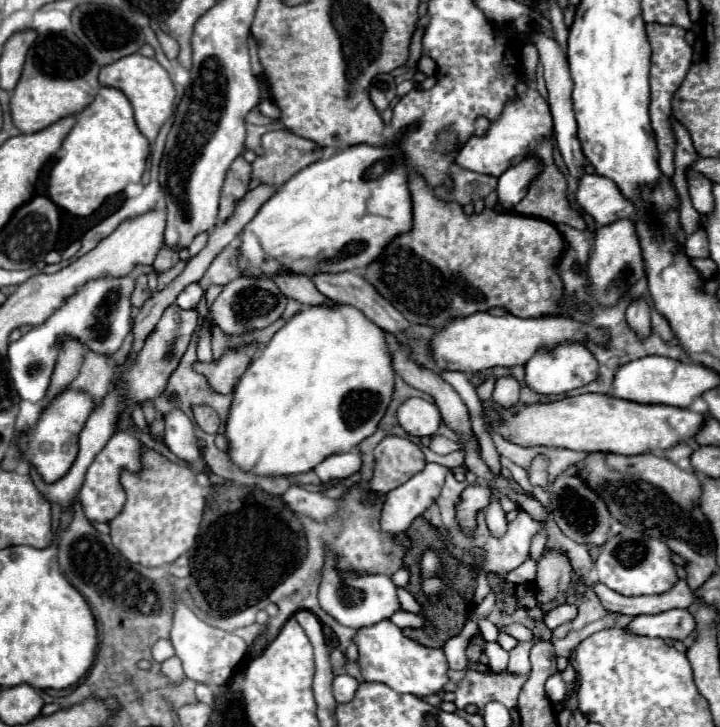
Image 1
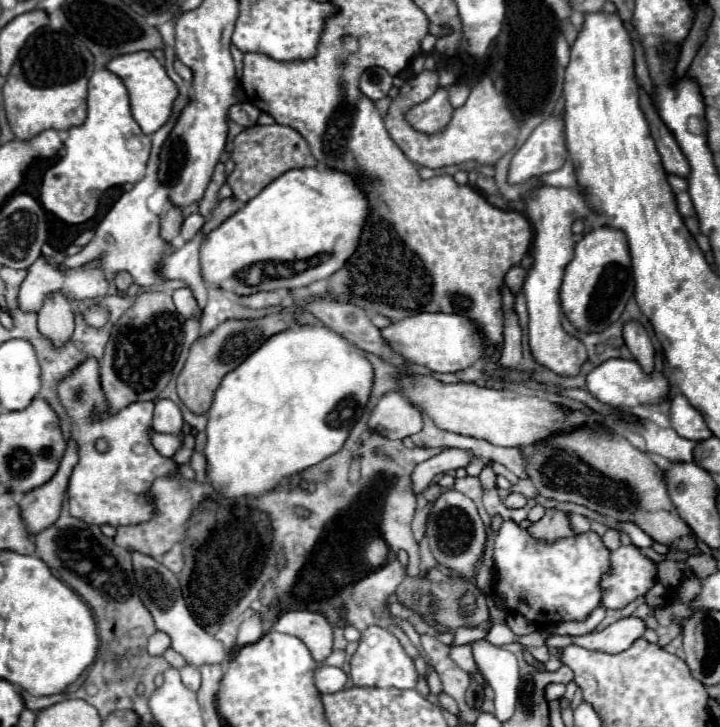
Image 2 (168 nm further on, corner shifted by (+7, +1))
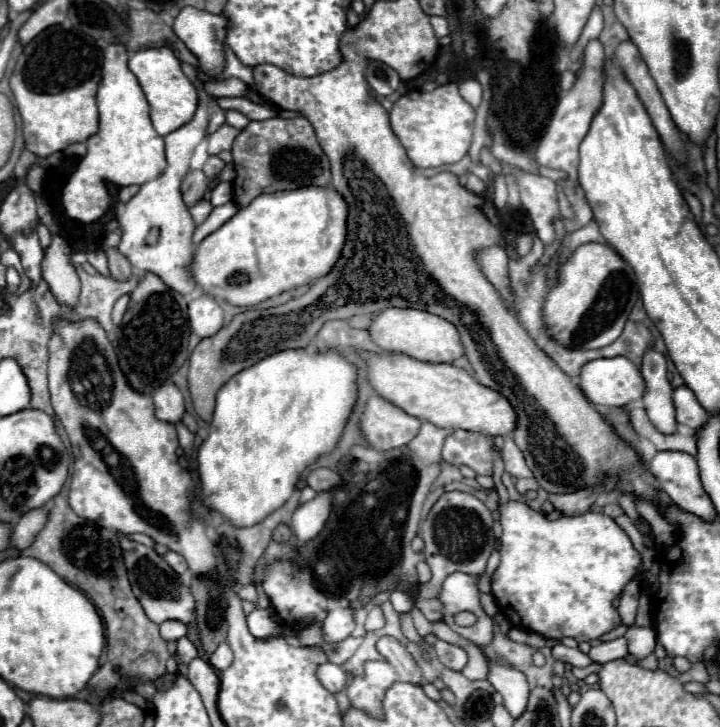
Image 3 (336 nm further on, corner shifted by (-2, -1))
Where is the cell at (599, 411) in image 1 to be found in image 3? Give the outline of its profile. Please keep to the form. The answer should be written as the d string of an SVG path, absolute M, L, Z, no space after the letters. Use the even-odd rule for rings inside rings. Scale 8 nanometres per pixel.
M365 354L365 360L369 366L367 376L375 392L415 418L429 420L439 428L461 428L491 438L505 438L515 430L515 410L511 410L511 402L507 402L503 394L487 390L487 386L479 384L461 368L419 362L405 354Z

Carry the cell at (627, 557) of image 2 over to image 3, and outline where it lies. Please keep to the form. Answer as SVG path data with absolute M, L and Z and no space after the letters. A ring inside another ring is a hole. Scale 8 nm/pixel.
M631 578L629 584L625 584L621 598L619 598L619 614L621 614L621 622L631 626L635 622L635 614L637 614L637 606L639 606L639 594L641 594L641 582L637 578Z

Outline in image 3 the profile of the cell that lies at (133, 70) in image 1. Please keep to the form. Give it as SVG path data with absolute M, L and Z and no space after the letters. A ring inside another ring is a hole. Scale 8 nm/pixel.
M155 48L155 50L139 50L129 56L129 70L141 84L145 98L151 106L151 124L159 136L167 136L169 132L187 124L197 110L197 92L189 78L181 72L181 64L171 48Z

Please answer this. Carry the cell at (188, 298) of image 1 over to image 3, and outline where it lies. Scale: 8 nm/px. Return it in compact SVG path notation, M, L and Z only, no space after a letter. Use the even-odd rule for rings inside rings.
M199 296L189 302L189 324L199 338L217 334L223 326L223 310L211 296Z

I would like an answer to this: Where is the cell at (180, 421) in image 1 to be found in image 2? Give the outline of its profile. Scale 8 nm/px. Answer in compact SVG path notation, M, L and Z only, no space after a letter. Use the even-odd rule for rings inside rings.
M156 400L154 402L154 418L152 418L152 428L162 434L180 434L182 432L182 412L172 400Z

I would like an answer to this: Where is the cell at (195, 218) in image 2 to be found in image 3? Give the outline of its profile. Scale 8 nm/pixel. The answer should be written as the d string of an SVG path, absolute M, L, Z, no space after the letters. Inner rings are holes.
M201 200L201 202L197 202L189 212L191 212L191 216L193 216L193 222L199 226L199 224L203 224L203 222L207 220L207 216L211 214L211 210L213 210L213 206L211 206L209 202Z

